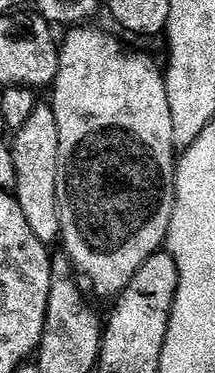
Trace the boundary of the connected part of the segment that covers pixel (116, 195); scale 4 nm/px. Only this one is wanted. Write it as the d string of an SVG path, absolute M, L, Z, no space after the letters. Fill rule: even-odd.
M87 25L84 27L71 27L65 32L66 40L63 38L60 43L60 50L58 53L58 72L52 84L52 92L54 91L54 100L52 106L56 113L56 125L60 129L60 165L58 166L58 176L56 177L56 197L58 198L58 216L60 217L60 229L62 234L60 236L61 246L64 248L65 255L70 259L74 265L75 272L83 280L94 286L94 291L100 298L106 299L109 297L116 297L128 285L128 281L132 281L132 277L140 269L140 265L144 265L144 261L148 261L148 257L152 257L165 244L166 234L170 228L172 221L172 213L174 212L174 181L176 178L176 148L172 141L172 109L168 109L168 93L166 92L166 81L161 70L154 68L154 63L146 55L126 55L126 51L113 39L110 35L105 35L102 31L97 31L97 26Z

